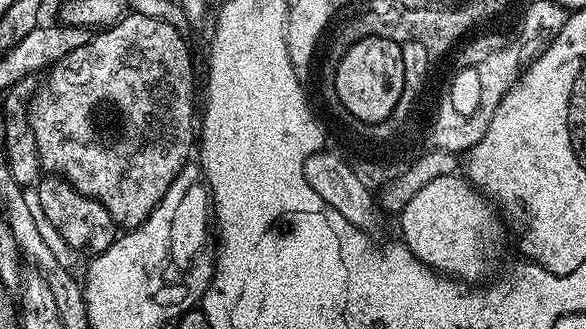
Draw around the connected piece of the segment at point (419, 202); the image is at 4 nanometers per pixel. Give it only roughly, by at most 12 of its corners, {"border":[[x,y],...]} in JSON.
{"border":[[460,173],[399,216],[405,247],[438,275],[488,276],[498,211]]}

